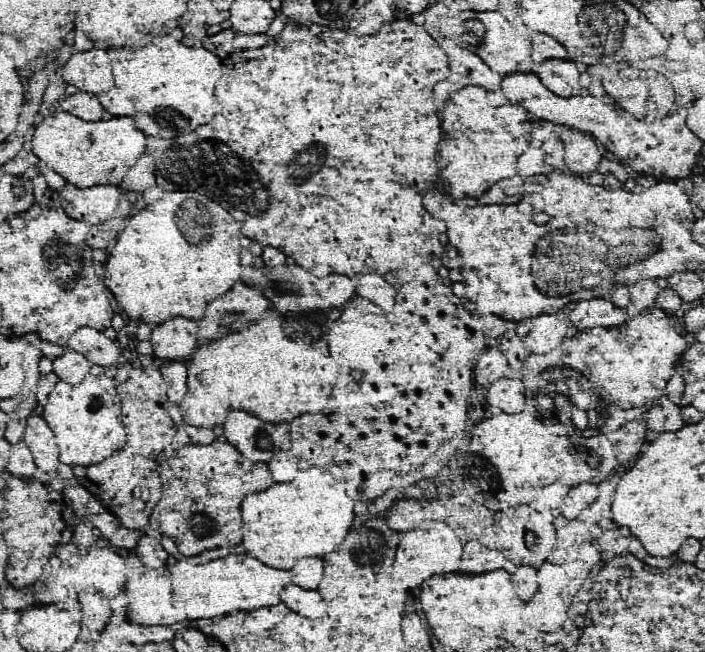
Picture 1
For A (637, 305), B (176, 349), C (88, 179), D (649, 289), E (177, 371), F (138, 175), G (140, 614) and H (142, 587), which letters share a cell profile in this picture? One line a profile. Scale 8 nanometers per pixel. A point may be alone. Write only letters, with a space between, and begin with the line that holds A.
A D
B
C
E
F
G H

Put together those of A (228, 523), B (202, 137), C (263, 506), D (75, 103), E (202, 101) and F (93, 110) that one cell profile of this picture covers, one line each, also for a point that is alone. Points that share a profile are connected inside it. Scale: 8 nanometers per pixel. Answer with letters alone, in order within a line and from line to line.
A
B
C
D F
E

